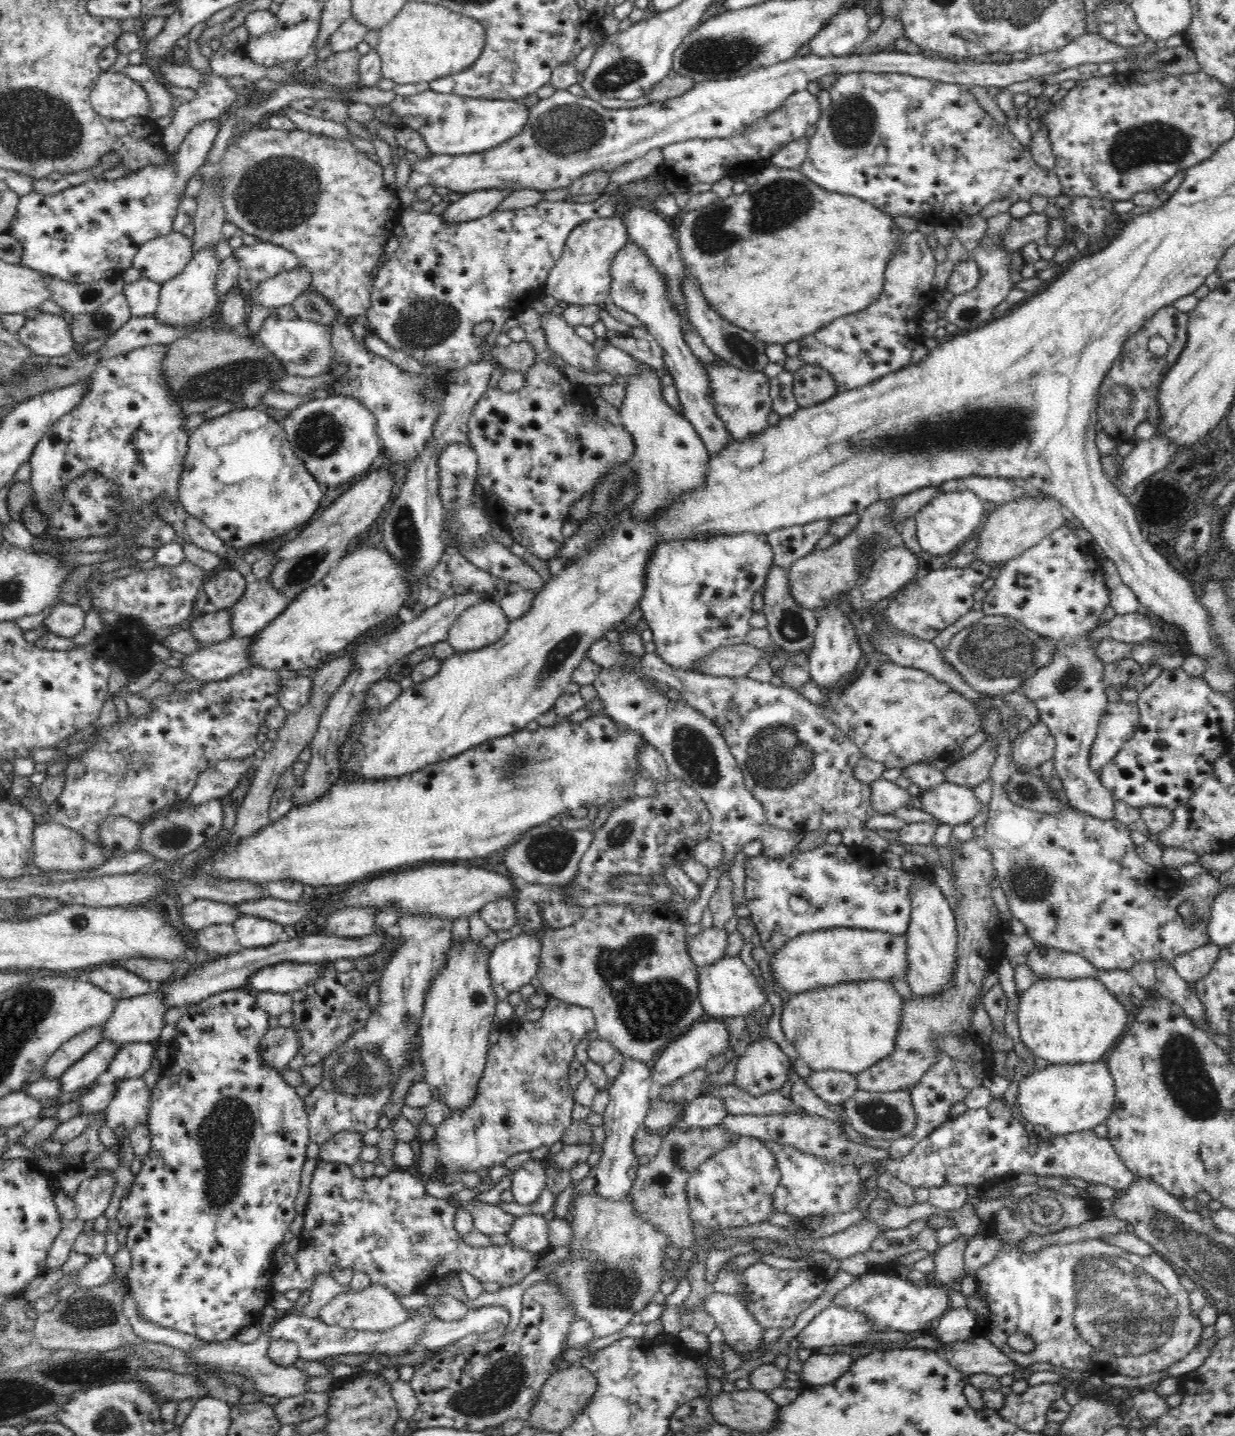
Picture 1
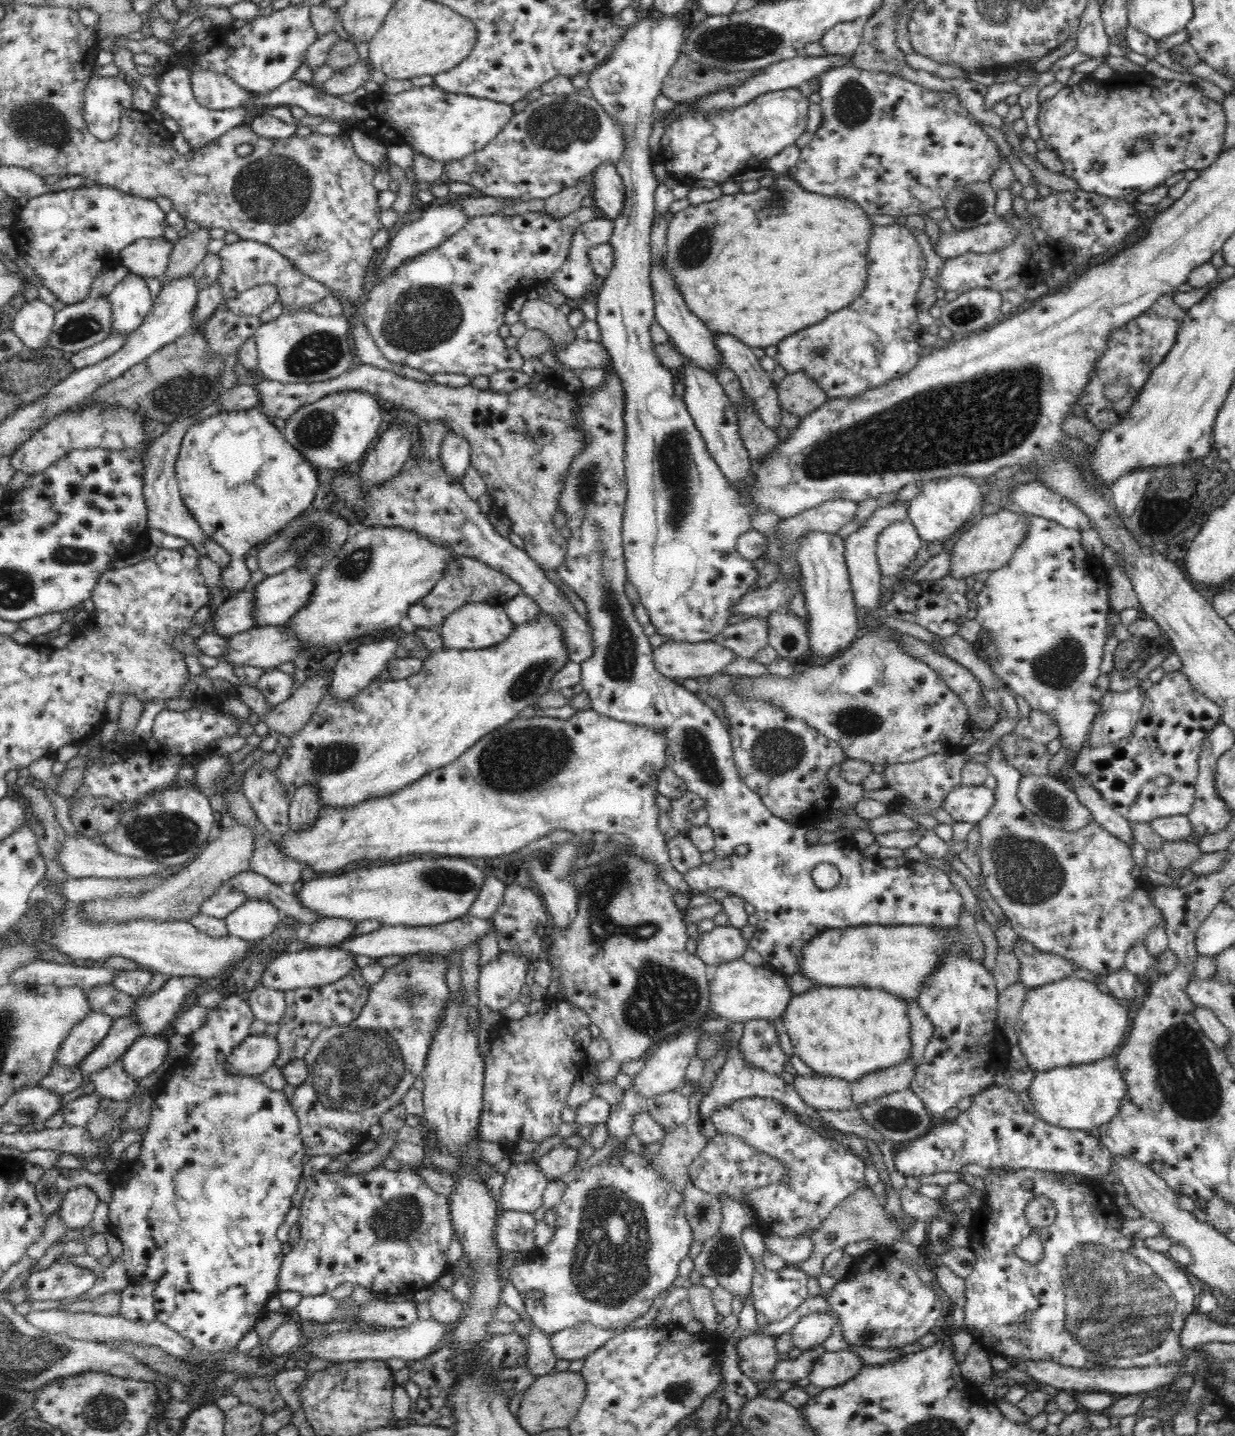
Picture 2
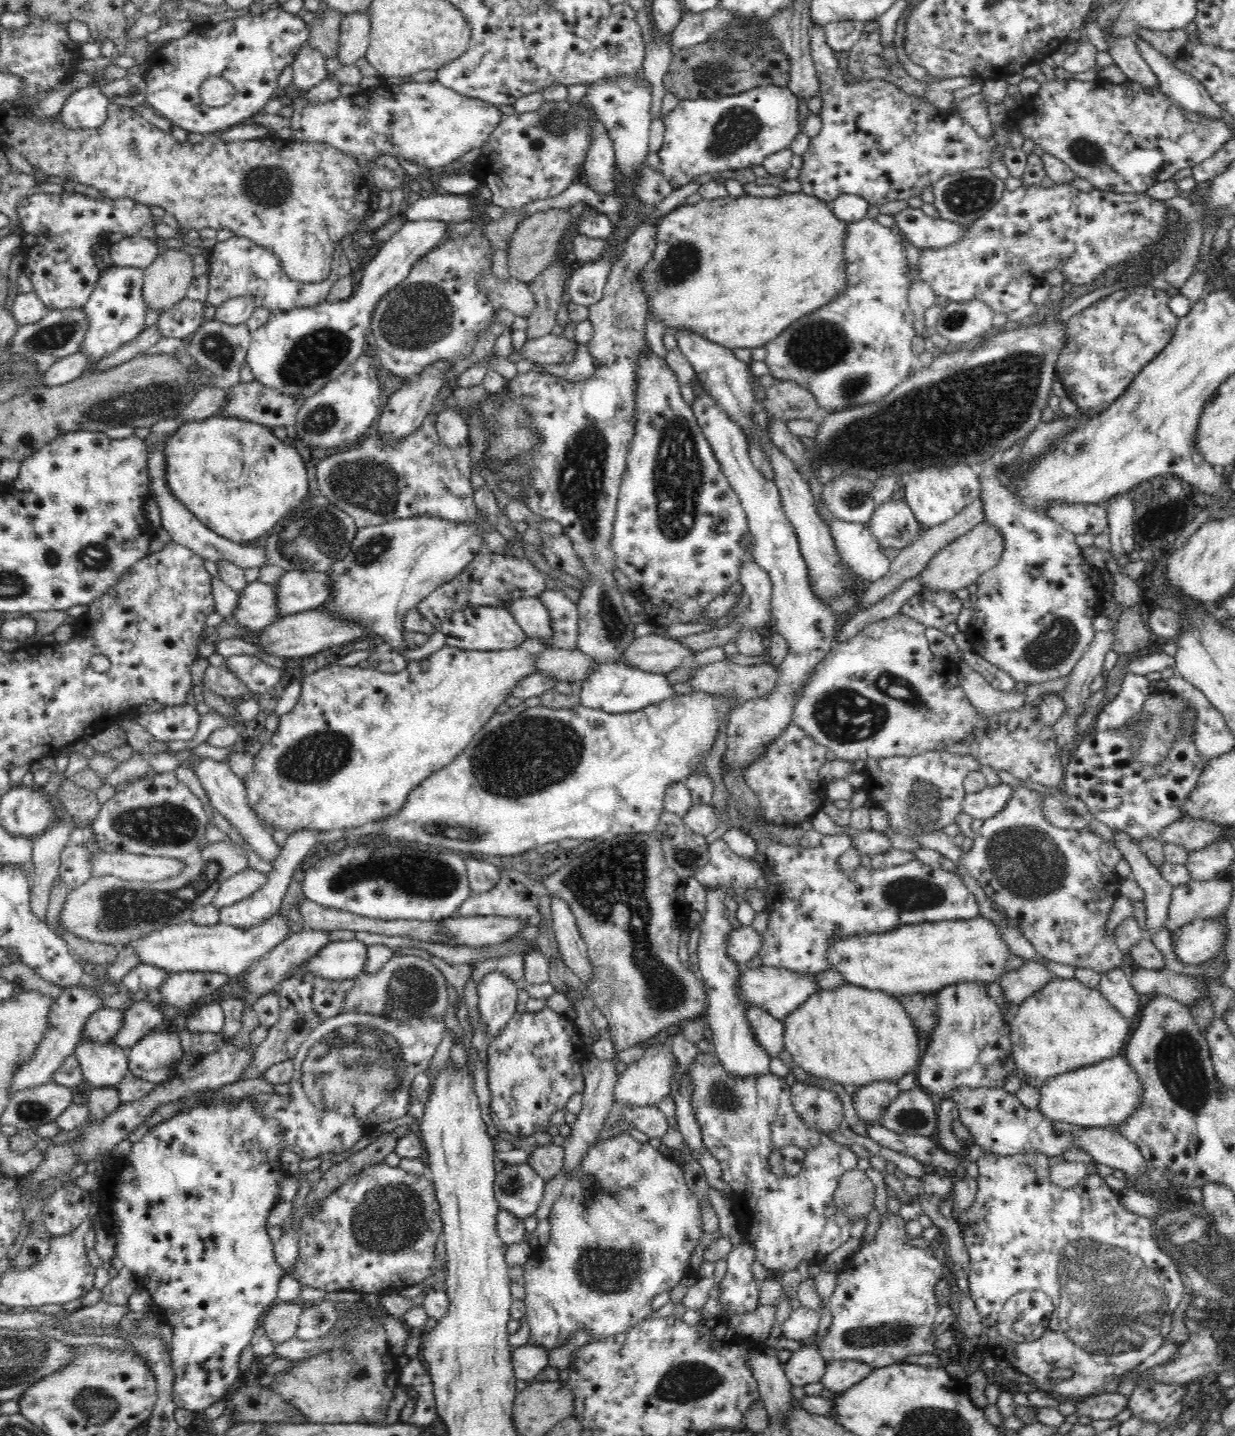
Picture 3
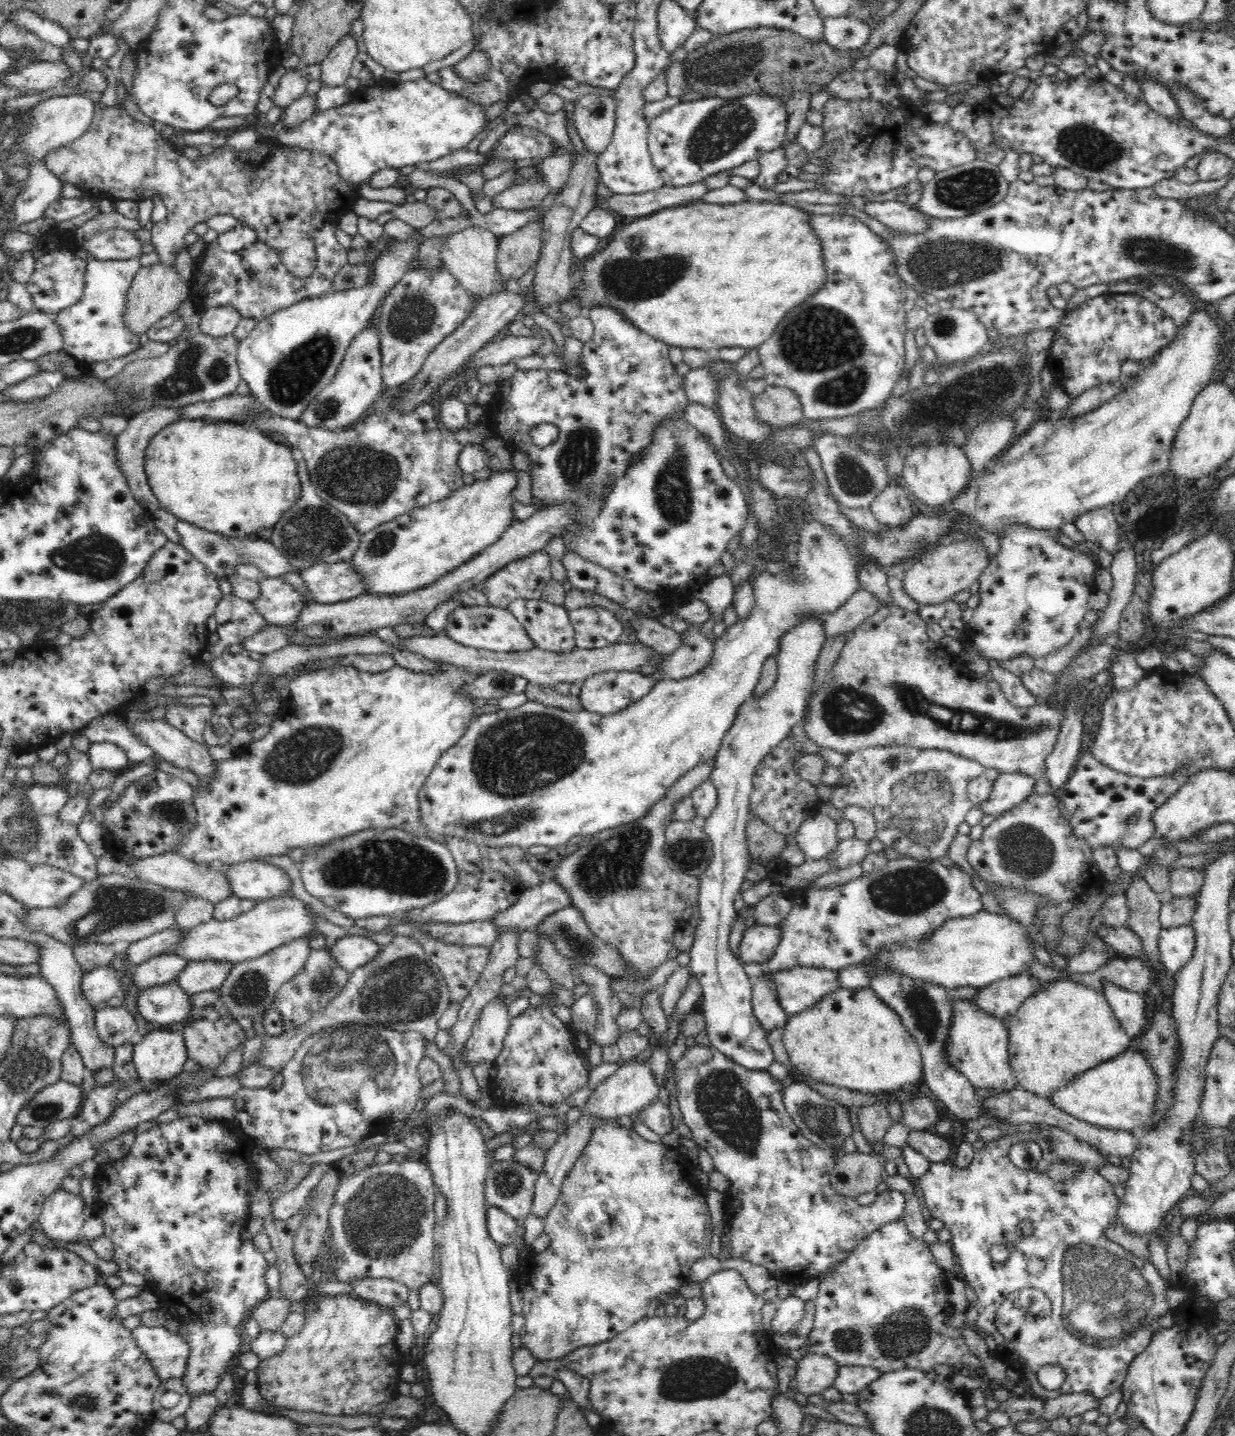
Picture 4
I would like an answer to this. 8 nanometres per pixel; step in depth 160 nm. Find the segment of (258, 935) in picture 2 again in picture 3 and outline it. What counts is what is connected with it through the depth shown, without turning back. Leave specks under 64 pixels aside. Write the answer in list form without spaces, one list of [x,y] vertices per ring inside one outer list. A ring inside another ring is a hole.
[[[300,829],[291,832],[286,839],[285,845],[281,848],[278,858],[273,862],[272,871],[268,873],[266,884],[262,885],[252,896],[246,897],[244,900],[238,901],[236,904],[224,906],[219,909],[220,923],[229,924],[234,928],[252,928],[258,924],[272,918],[274,914],[278,914],[280,904],[284,900],[284,894],[292,882],[292,874],[296,867],[302,863],[302,859],[314,846],[318,840],[320,831],[314,829]]]

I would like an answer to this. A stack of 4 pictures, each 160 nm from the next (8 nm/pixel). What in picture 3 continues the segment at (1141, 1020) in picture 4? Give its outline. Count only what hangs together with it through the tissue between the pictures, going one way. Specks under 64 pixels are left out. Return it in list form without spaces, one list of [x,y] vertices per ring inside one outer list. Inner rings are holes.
[[[1119,967],[1101,973],[1099,990],[1129,1023],[1140,1010],[1140,996],[1132,987],[1130,976]]]

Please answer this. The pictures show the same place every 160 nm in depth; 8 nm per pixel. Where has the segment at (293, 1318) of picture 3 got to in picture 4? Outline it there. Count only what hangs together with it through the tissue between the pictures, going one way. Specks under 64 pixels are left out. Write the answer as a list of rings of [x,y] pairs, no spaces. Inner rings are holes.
[[[270,1296],[260,1302],[251,1312],[251,1318],[258,1322],[261,1330],[280,1332],[284,1320],[292,1313],[292,1301],[290,1299]]]

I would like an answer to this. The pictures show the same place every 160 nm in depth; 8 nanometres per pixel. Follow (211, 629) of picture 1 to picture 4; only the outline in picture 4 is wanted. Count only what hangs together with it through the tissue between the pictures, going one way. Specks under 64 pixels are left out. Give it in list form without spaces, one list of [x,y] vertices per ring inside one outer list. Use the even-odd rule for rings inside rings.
[[[266,577],[259,584],[260,598],[253,605],[267,624],[285,626],[295,622],[306,605],[305,598],[280,577]]]

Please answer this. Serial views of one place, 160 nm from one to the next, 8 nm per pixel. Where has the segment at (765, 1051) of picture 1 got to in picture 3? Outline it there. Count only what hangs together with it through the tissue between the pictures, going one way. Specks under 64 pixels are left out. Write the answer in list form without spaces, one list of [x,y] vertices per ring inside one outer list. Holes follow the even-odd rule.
[[[758,1007],[748,1008],[746,1019],[752,1027],[752,1035],[756,1043],[764,1048],[772,1059],[777,1058],[786,1049],[783,1043],[785,1032],[783,1021],[772,1017],[770,1012]]]

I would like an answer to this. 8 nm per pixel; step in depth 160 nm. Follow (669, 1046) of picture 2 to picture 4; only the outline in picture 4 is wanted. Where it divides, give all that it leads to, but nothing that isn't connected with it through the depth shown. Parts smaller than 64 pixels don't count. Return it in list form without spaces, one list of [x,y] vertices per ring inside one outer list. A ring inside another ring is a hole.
[[[650,1060],[621,1064],[615,1074],[595,1088],[583,1107],[582,1114],[590,1113],[604,1120],[614,1120],[617,1116],[635,1116],[638,1111],[659,1100],[660,1089],[650,1068]]]

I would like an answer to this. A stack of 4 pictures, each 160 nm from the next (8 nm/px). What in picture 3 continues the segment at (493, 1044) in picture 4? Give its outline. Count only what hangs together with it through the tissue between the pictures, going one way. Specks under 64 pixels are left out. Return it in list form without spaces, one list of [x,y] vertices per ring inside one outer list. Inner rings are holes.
[[[493,970],[477,983],[479,1014],[494,1040],[517,1012],[517,986],[506,974]]]

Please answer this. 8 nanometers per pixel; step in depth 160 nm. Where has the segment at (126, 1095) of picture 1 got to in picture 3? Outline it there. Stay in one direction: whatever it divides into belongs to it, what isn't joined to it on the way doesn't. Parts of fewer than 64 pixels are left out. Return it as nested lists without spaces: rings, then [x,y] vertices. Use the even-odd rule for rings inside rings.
[[[78,1042],[75,1056],[83,1071],[83,1079],[93,1088],[117,1088],[129,1072],[126,1051],[114,1042]]]

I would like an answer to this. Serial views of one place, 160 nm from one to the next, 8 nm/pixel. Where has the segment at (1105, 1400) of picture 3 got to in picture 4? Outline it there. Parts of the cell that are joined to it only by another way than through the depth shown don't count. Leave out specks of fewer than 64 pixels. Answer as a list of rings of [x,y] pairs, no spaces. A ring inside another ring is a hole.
[[[1074,1393],[1060,1395],[1058,1398],[1050,1398],[1044,1401],[1044,1414],[1040,1420],[1054,1420],[1055,1418],[1080,1416],[1088,1410],[1098,1410],[1100,1399],[1088,1393]]]

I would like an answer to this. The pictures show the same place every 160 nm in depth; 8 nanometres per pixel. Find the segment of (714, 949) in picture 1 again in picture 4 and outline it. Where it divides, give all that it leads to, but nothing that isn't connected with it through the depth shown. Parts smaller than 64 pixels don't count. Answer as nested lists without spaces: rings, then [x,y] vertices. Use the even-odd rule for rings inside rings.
[[[765,924],[747,927],[738,946],[739,956],[745,963],[765,962],[774,954],[781,939],[782,931],[779,925]]]

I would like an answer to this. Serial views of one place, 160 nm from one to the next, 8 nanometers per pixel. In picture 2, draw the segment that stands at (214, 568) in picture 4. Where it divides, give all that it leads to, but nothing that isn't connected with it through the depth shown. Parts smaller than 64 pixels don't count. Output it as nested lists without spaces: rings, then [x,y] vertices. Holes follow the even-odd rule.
[[[194,413],[186,417],[180,417],[180,420],[170,423],[169,429],[165,433],[160,437],[150,440],[150,444],[148,444],[148,457],[144,462],[143,493],[146,506],[148,506],[147,529],[153,528],[168,535],[187,539],[194,545],[206,544],[208,537],[204,535],[202,528],[194,520],[182,500],[182,493],[180,492],[177,476],[175,475],[175,466],[186,430],[194,426],[194,424],[198,424],[201,420]]]

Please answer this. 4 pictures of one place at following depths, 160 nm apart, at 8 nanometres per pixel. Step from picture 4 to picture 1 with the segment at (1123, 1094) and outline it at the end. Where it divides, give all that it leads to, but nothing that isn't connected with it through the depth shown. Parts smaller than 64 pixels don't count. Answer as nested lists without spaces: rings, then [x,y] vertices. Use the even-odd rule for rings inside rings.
[[[1104,1060],[1049,1064],[1044,1070],[1036,1071],[1019,1082],[1017,1103],[1028,1123],[1043,1126],[1056,1136],[1093,1130],[1104,1124],[1113,1111],[1116,1092],[1114,1078]]]

